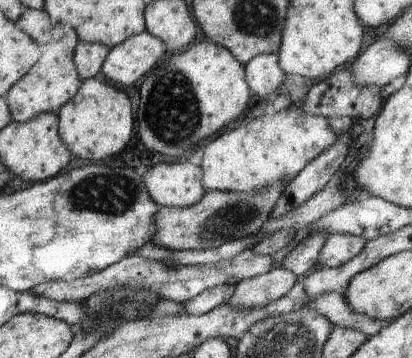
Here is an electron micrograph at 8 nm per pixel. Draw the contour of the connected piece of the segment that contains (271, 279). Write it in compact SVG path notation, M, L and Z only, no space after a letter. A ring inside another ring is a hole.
M278 266L267 273L238 281L232 296L226 302L235 310L262 308L282 298L300 278Z

